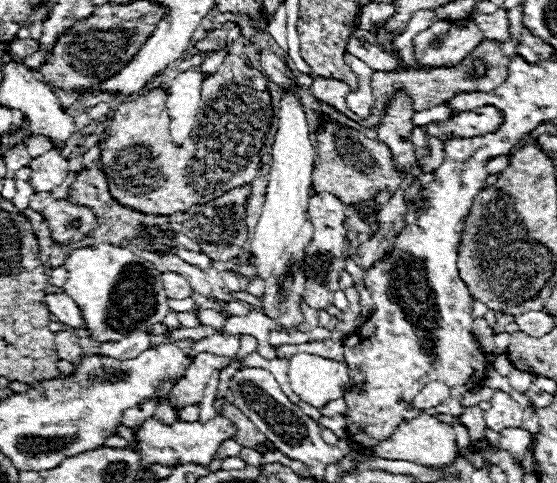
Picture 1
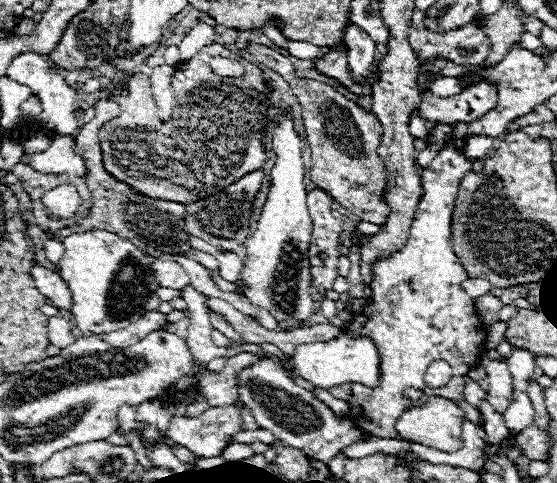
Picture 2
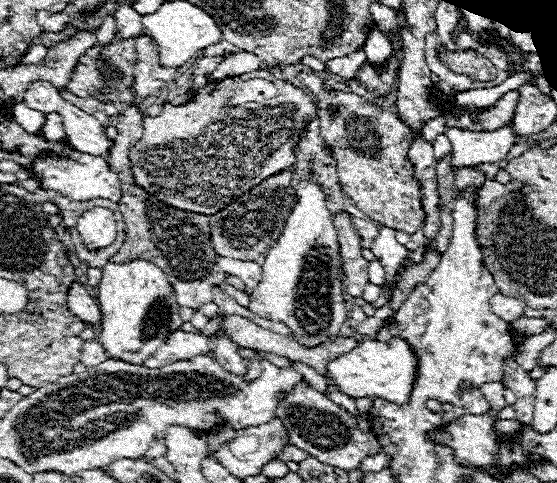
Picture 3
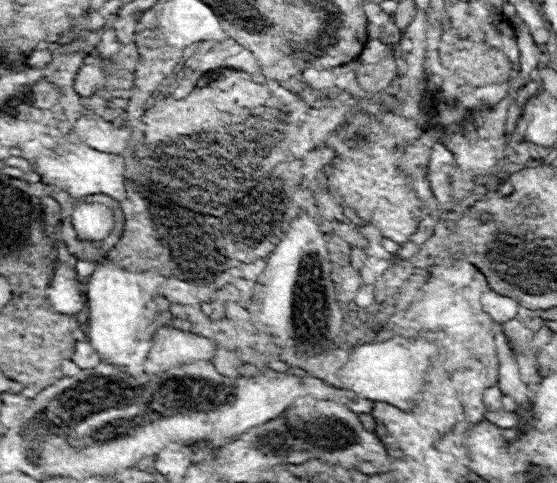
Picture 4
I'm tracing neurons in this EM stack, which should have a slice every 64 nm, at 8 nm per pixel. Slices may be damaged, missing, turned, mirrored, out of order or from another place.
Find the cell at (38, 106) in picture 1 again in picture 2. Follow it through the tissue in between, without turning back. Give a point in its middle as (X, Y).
(60, 107)

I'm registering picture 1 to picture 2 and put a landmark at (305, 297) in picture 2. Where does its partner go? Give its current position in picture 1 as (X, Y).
(304, 306)

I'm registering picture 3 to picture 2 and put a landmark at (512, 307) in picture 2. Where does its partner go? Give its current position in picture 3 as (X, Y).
(547, 325)

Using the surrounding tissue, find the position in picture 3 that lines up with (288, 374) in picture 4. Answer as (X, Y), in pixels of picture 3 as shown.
(291, 370)

